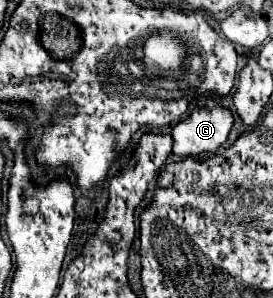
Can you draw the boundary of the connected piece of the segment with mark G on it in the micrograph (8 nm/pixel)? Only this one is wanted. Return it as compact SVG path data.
M208 98L204 106L194 108L188 118L180 120L172 128L174 154L196 156L198 152L216 152L226 142L234 116L230 108L222 106L214 98Z

